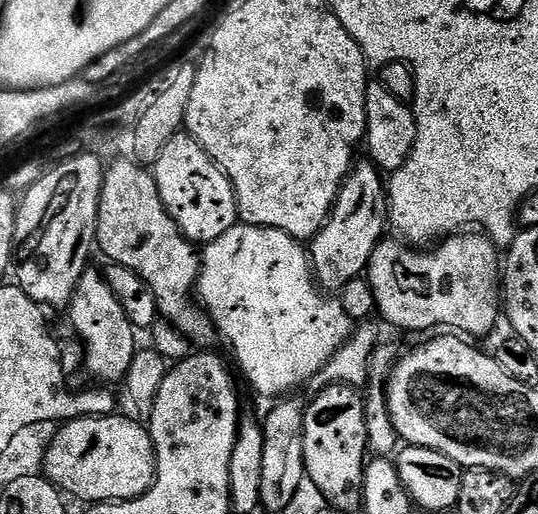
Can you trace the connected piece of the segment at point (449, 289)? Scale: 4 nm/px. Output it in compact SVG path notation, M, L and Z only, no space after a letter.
M458 232L440 241L434 248L420 250L398 239L381 240L370 256L366 279L373 290L376 311L389 324L409 332L447 326L465 336L485 336L501 316L501 254L490 237L476 232Z

